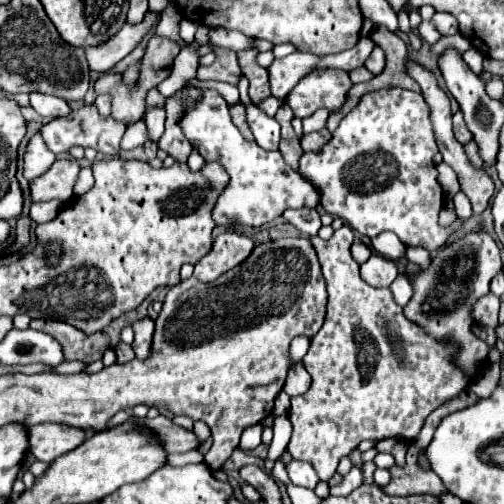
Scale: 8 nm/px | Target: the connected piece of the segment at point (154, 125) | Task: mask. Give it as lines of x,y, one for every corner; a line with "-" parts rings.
152,110
144,116
144,122
146,122
146,128
148,128
148,138
152,142
156,142
156,136
162,136
164,132
164,110

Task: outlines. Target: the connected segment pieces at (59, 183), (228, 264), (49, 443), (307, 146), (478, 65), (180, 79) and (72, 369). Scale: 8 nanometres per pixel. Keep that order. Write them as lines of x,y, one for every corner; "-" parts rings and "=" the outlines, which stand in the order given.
74,158
56,160
42,176
30,180
30,198
32,202
58,198
60,202
68,202
72,194
72,186
80,172
80,162
=
224,232
214,240
212,250
194,266
194,276
202,282
212,282
226,270
246,260
252,248
254,242
248,236
240,232
=
52,422
26,426
26,432
28,432
30,452
46,464
50,464
54,458
62,456
64,452
80,446
86,438
86,432
80,428
52,424
=
324,130
324,132
312,132
312,134
304,134
302,140
300,140
300,146
304,152
314,152
318,148
322,148
322,144
326,144
330,140
330,132
=
468,50
468,66
474,70
474,72
478,72
478,76
482,74
482,60
484,60
484,56
478,52
478,50
=
194,40
187,43
187,46
180,50
178,58
174,60
174,68
172,74
158,84
160,94
164,96
172,96
176,90
184,88
190,80
196,78
196,70
198,70
198,53
199,43
=
64,361
62,364
53,368
53,372
57,374
74,374
81,372
87,366
81,361

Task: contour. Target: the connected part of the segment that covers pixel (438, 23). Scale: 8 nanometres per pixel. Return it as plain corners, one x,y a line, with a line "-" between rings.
435,12
432,22
443,36
452,36
459,32
456,18
449,13

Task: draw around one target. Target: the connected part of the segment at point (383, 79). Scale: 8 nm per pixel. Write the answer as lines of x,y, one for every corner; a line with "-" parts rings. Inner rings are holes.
376,26
372,32
370,32
372,40
386,52
386,68
382,70
382,74
374,76
370,82
364,82
364,84
354,84
346,96
346,102
340,110
332,112
330,118
328,118
328,124
326,128
332,132
338,122
348,114
348,110
352,110
360,96
366,94
366,92
372,92
372,90
380,90
380,88
390,88
390,86
400,86
400,88
408,88
408,90
414,90
414,92
420,92
420,86
416,80
410,78
408,70
406,70
406,62
408,62
408,50
406,50
406,44
394,34
390,32
386,26

